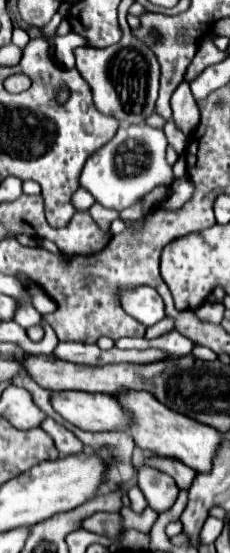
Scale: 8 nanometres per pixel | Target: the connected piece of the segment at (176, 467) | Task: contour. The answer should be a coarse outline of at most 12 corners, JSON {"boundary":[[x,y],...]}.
{"boundary":[[154,456],[146,463],[160,468],[188,492],[196,472],[178,460]]}

